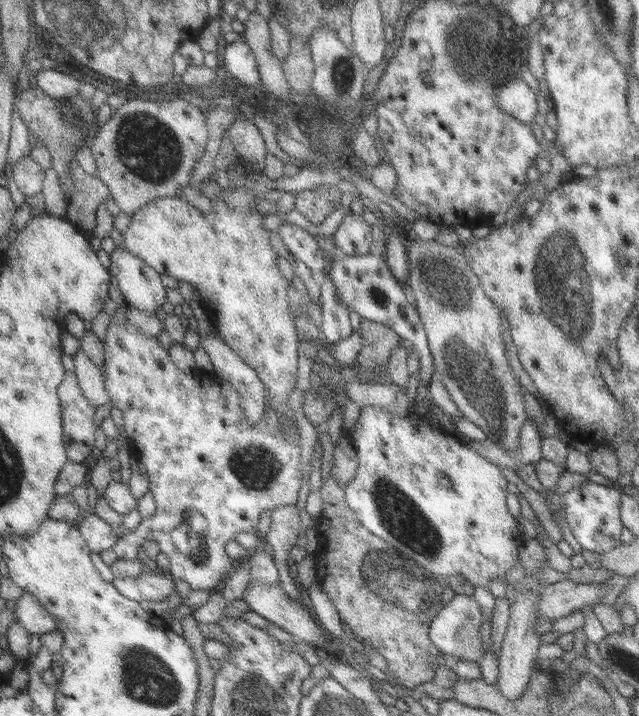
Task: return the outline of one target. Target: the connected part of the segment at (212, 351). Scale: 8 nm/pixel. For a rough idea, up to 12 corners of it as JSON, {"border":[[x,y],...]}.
{"border":[[213,333],[199,337],[213,373],[255,424],[266,390],[255,371]]}

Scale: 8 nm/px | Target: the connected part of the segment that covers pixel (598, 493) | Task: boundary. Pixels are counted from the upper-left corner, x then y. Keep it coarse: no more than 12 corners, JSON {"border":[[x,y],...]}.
{"border":[[585,480],[560,496],[577,544],[619,542],[619,488]]}

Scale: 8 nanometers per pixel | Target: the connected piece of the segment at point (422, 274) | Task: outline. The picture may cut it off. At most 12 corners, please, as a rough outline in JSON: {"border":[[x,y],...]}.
{"border":[[410,239],[441,384],[503,450],[527,419],[498,308],[463,253]]}

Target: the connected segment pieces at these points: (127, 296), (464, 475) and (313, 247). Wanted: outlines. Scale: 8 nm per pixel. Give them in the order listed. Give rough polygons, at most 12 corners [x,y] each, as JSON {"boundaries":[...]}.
{"boundaries":[[[124,248],[107,272],[127,306],[154,314],[165,302],[159,274]],[[361,407],[344,499],[447,580],[506,580],[509,475],[412,410]],[[290,223],[274,232],[308,269],[325,266],[314,236]]]}

